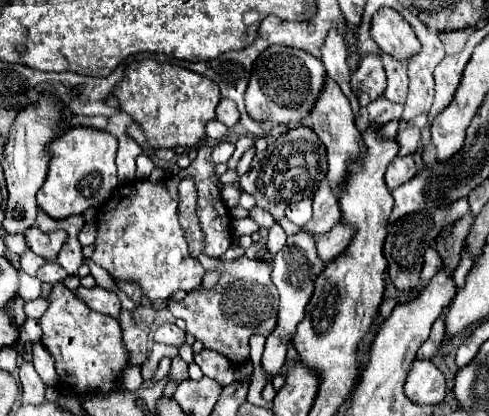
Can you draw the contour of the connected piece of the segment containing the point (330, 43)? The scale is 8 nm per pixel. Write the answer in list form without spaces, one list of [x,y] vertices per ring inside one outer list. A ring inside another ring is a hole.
[[[332,29],[330,35],[326,37],[324,47],[322,47],[322,63],[326,67],[328,77],[334,79],[340,85],[342,93],[350,99],[354,115],[358,115],[360,105],[358,105],[358,99],[356,99],[354,91],[350,89],[350,69],[346,65],[346,55],[348,53],[346,53],[346,45],[342,41],[342,35],[336,29]]]

